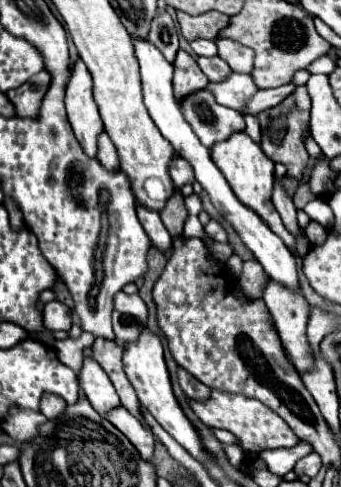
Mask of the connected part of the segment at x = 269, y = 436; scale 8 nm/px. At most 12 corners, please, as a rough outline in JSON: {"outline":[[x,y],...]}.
{"outline":[[211,389],[189,407],[207,427],[233,433],[249,465],[299,437],[273,409]]}

